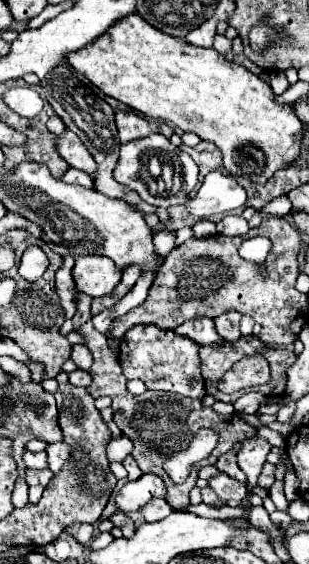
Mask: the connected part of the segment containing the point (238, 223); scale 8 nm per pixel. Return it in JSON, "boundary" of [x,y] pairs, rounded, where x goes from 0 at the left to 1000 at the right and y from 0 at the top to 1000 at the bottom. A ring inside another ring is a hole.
{"boundary":[[[731,381],[706,395],[706,413],[712,417],[796,417],[809,410],[803,395],[777,381]]]}

